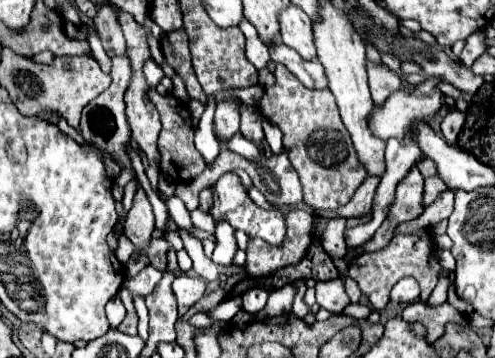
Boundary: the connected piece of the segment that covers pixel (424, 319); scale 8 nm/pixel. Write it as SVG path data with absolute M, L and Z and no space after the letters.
M446 302L442 306L436 306L432 310L420 310L420 322L426 328L424 340L426 342L434 342L438 336L442 336L444 332L444 324L446 322L458 322L458 324L468 324L466 316L462 316L458 310L450 308Z

